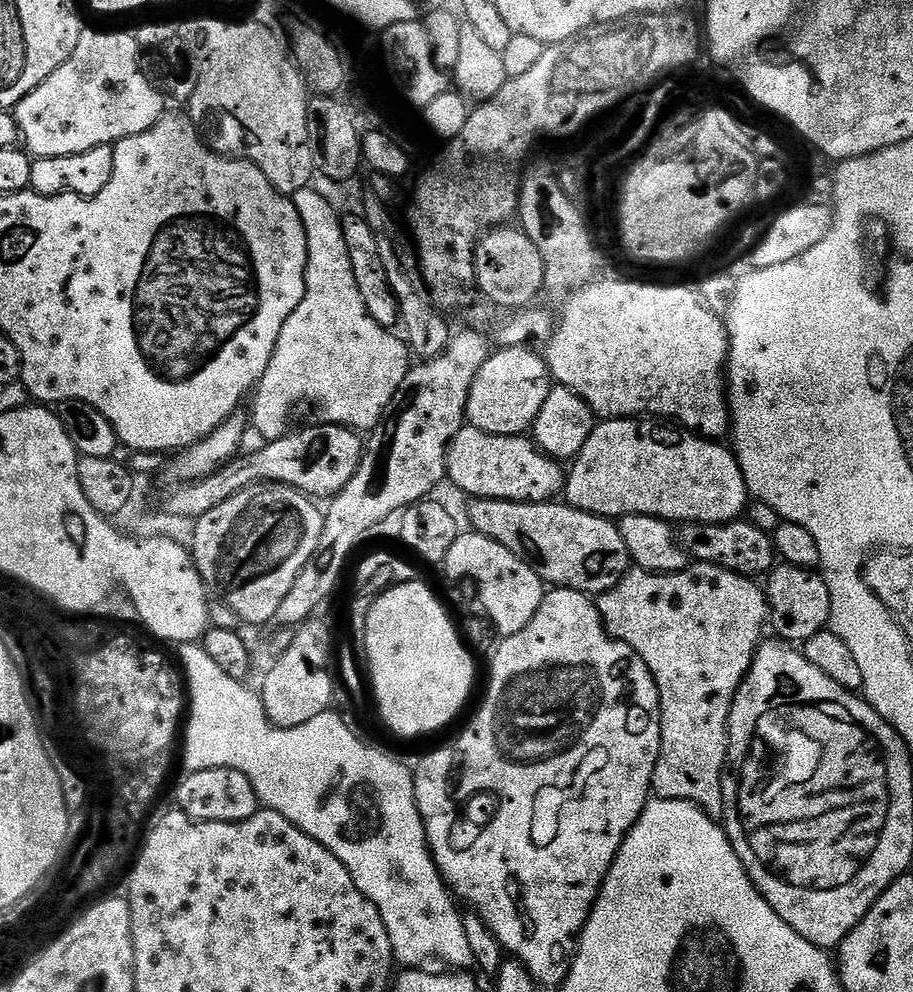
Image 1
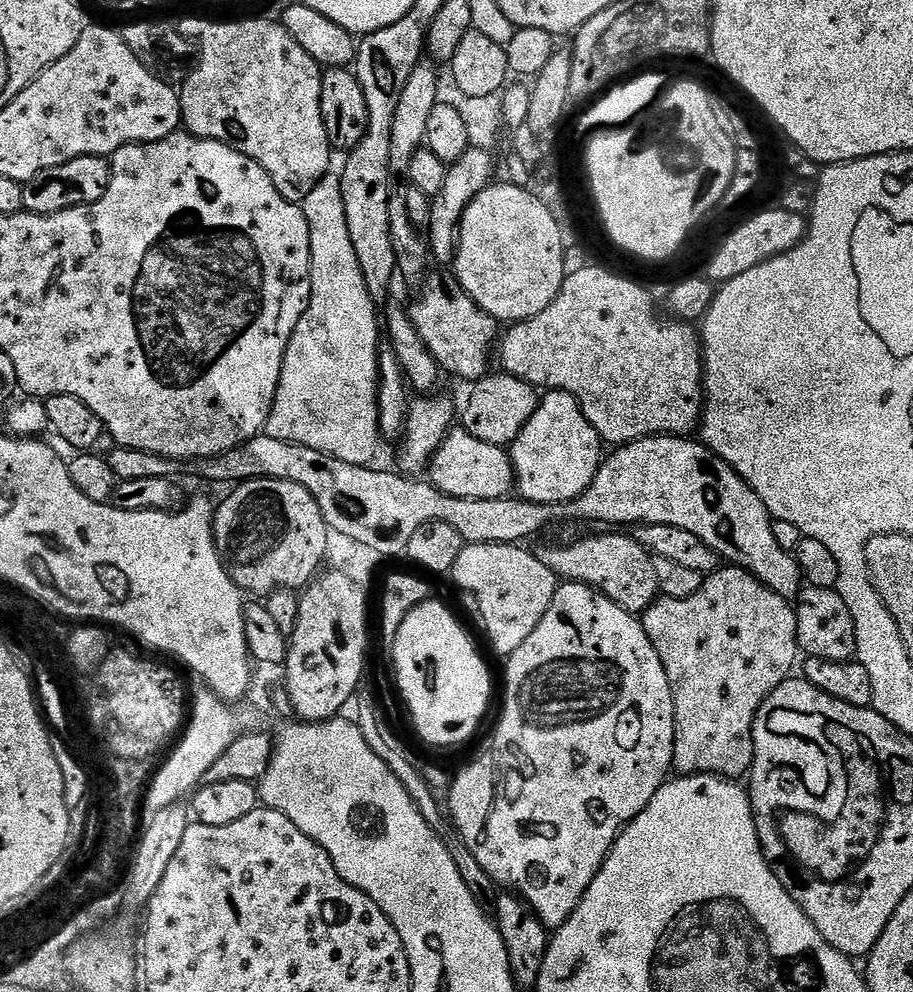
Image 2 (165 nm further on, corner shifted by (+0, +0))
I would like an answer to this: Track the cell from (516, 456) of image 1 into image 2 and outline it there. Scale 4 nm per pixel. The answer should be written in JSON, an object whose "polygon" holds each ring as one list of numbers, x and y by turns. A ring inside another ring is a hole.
{"polygon":[[462,426,453,427,438,446,426,476,435,488,454,494,454,498,502,498,509,495,516,484,511,455,501,445,474,438,474,434]]}

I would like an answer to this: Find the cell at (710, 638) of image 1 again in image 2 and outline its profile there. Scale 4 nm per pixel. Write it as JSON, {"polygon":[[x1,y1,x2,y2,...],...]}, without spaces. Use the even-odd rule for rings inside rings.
{"polygon":[[721,566,714,572,707,573,704,585,698,594,690,594,690,598,657,598,642,614,642,623,650,642,654,642,654,650,658,650,658,658,662,658,662,666,666,670,666,678,670,682,670,690,674,698,674,714,676,715,676,737,674,738,673,769,680,776,722,776,740,778,747,773,754,762,754,734,752,727,756,721,758,710,765,698,780,684,789,679,792,667,798,657,798,622,795,607,783,600,774,590,770,590,757,576,753,576,747,568]]}

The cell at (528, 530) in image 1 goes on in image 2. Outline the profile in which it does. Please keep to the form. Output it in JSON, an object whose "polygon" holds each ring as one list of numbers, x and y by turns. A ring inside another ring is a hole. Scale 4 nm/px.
{"polygon":[[631,535,628,536,584,536,573,544,556,544,553,548,539,549,540,561,561,581,585,584,596,588,603,596,610,597,615,604,633,614,643,614,658,598,658,574,654,574,651,552,646,551]]}

